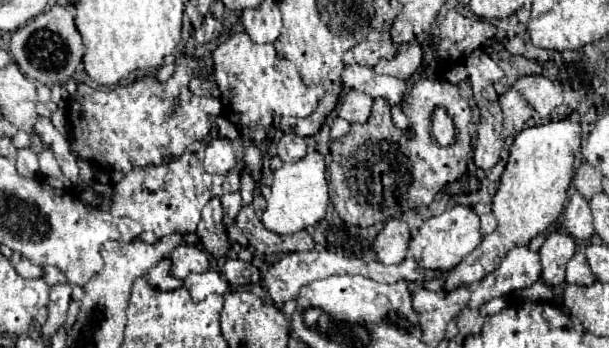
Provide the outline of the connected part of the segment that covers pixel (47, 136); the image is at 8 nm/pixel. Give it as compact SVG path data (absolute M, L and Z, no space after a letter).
M38 116L36 124L34 124L34 134L38 134L38 138L42 140L42 144L46 144L54 152L54 156L56 156L62 172L64 172L64 176L72 184L76 184L78 182L78 164L76 164L76 158L70 152L68 140L52 126L50 118Z

